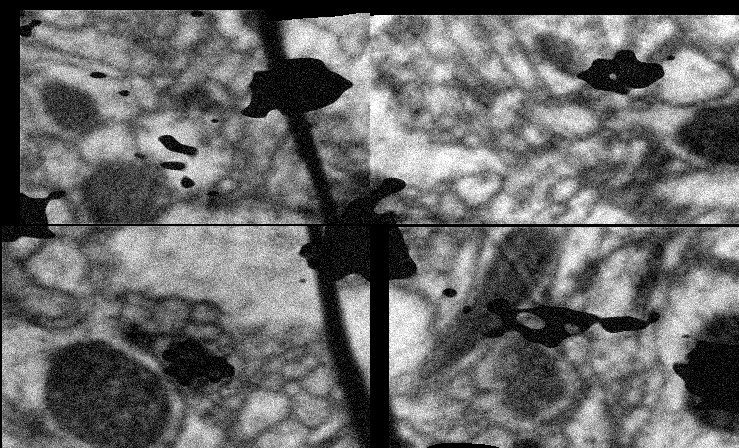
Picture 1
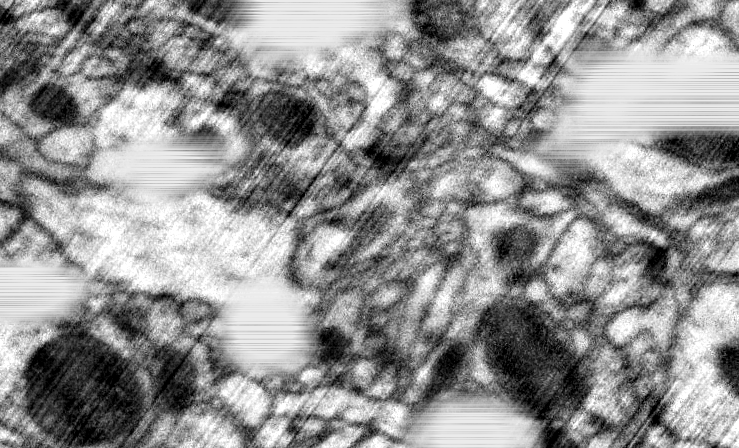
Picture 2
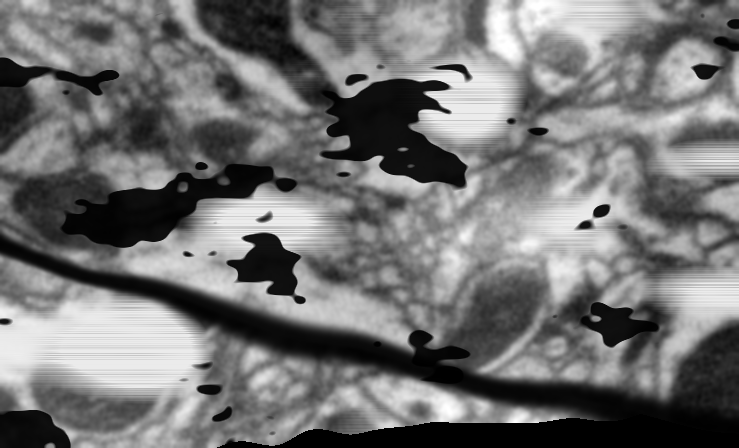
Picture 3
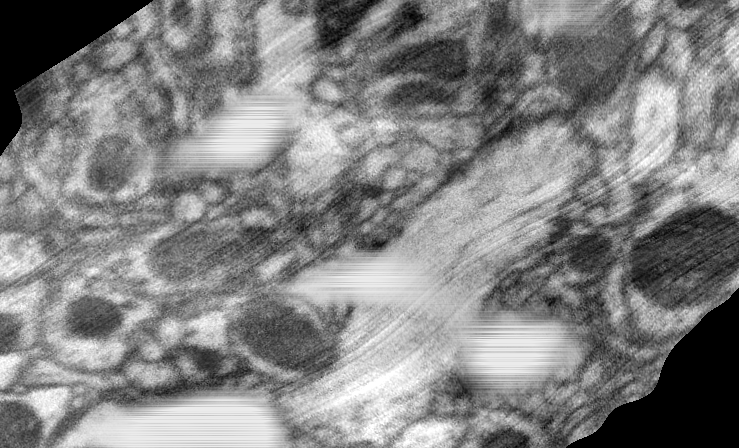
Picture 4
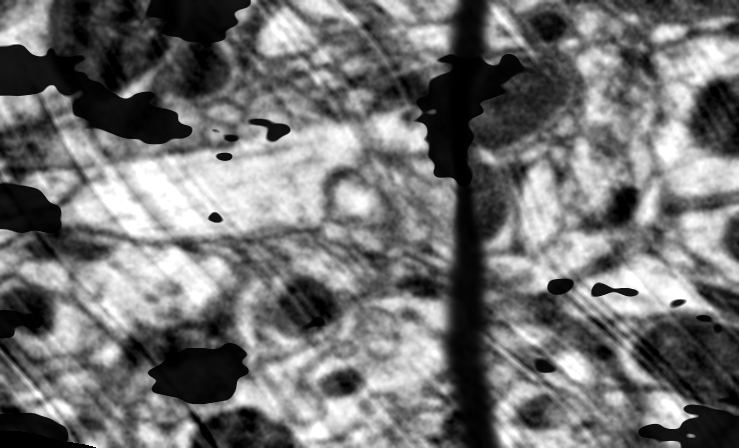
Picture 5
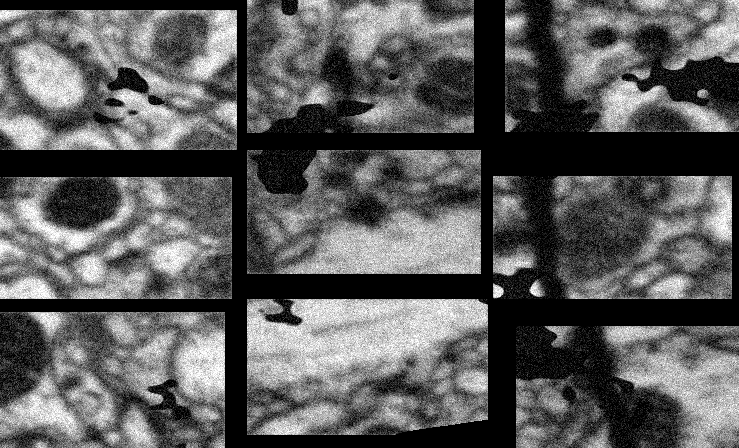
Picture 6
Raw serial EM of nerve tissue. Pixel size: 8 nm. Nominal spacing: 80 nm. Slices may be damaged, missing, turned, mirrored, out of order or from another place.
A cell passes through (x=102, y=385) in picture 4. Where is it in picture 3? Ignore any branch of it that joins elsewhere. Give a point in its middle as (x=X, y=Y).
(x=709, y=231)

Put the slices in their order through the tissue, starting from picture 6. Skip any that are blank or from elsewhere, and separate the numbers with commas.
6, 4, 3, 1, 5, 2

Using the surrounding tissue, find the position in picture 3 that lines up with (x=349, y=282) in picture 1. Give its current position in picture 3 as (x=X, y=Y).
(x=350, y=305)

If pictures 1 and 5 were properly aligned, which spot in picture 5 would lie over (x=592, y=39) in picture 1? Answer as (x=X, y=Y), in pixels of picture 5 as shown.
(x=571, y=440)

